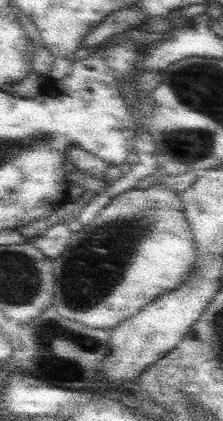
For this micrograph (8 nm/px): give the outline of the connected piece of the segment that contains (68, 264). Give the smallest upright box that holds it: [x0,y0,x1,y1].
[53,184,197,329]

